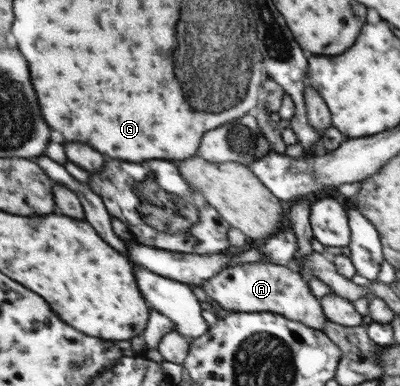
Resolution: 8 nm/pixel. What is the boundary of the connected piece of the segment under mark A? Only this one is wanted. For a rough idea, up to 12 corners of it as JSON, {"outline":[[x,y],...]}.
{"outline":[[237,264],[199,287],[228,312],[270,312],[324,330],[291,266]]}

